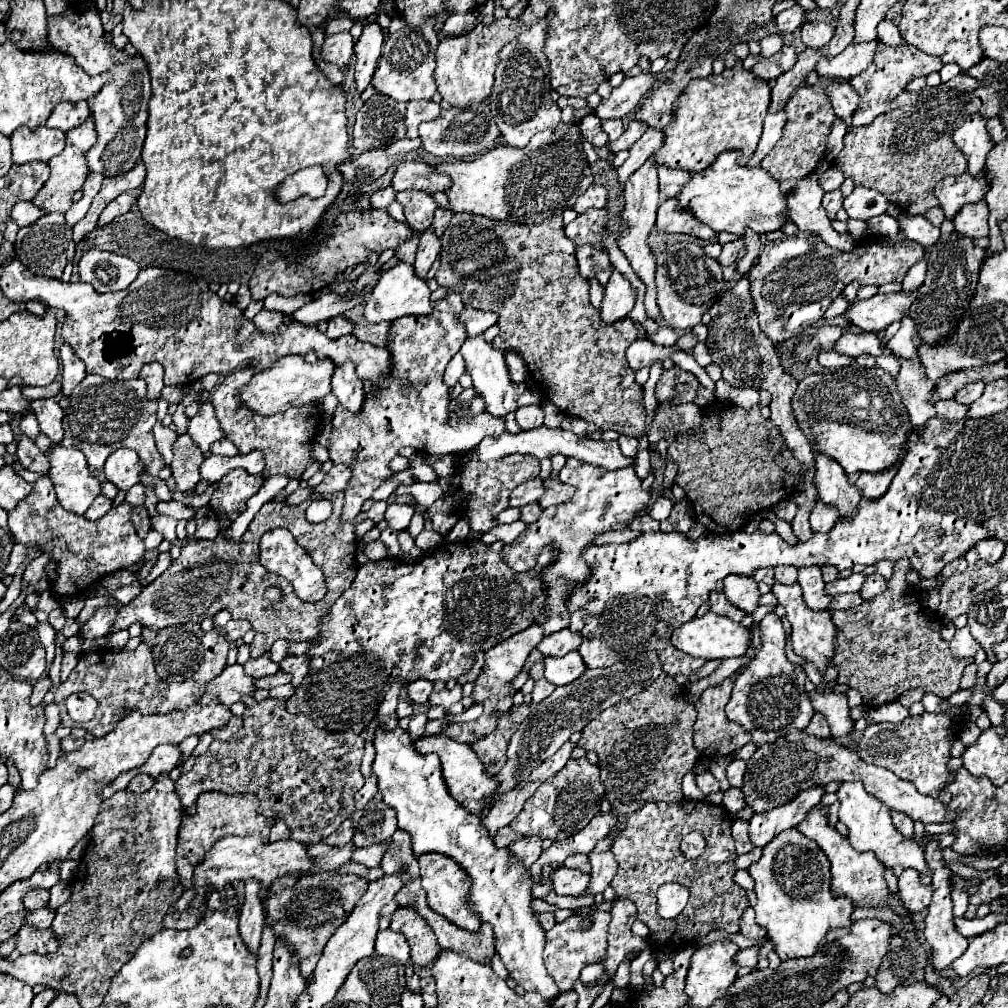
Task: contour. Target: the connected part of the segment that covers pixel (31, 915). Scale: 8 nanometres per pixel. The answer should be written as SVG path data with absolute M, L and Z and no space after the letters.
M40 908L40 910L26 910L22 924L30 922L32 926L38 926L38 930L44 930L44 928L50 928L50 918L52 918L52 912L48 912L46 908Z

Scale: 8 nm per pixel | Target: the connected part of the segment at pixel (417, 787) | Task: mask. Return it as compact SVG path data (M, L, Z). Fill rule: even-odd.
M378 726L374 732L374 748L376 758L372 770L378 776L378 790L382 800L396 810L398 828L412 836L412 850L416 854L442 852L454 858L466 870L466 874L472 878L470 906L482 916L482 922L488 922L494 928L496 950L510 976L524 990L540 992L548 1000L554 998L558 988L546 974L542 958L544 930L530 908L530 872L510 856L508 848L502 850L494 846L488 830L482 826L480 816L466 812L466 808L452 798L452 794L446 790L438 756L422 756L410 742L406 730L400 726L396 730Z

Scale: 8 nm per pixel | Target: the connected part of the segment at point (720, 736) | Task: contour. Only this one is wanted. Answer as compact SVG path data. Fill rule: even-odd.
M734 676L726 678L722 684L708 688L702 692L702 696L696 702L696 710L698 710L698 720L694 724L694 746L698 748L698 752L706 758L716 758L716 756L728 756L734 754L736 750L740 750L746 742L750 742L750 734L746 730L742 730L742 726L738 726L736 722L730 722L724 714L724 706L730 700L730 692L734 686Z

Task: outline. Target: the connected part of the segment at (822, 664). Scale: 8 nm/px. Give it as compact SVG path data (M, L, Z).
M776 582L776 584L772 586L772 592L774 592L774 596L778 598L778 602L786 608L786 618L788 618L788 622L790 622L790 626L792 626L790 638L792 638L792 648L794 648L794 652L796 652L798 656L804 656L806 660L814 662L816 668L818 668L820 672L824 672L826 666L828 666L828 662L830 662L830 658L832 658L832 654L834 654L834 632L836 632L836 630L834 630L834 624L832 624L832 620L830 620L830 612L810 610L810 608L806 606L806 602L802 600L802 590L800 590L798 584L794 584L794 586L784 586L784 584Z

